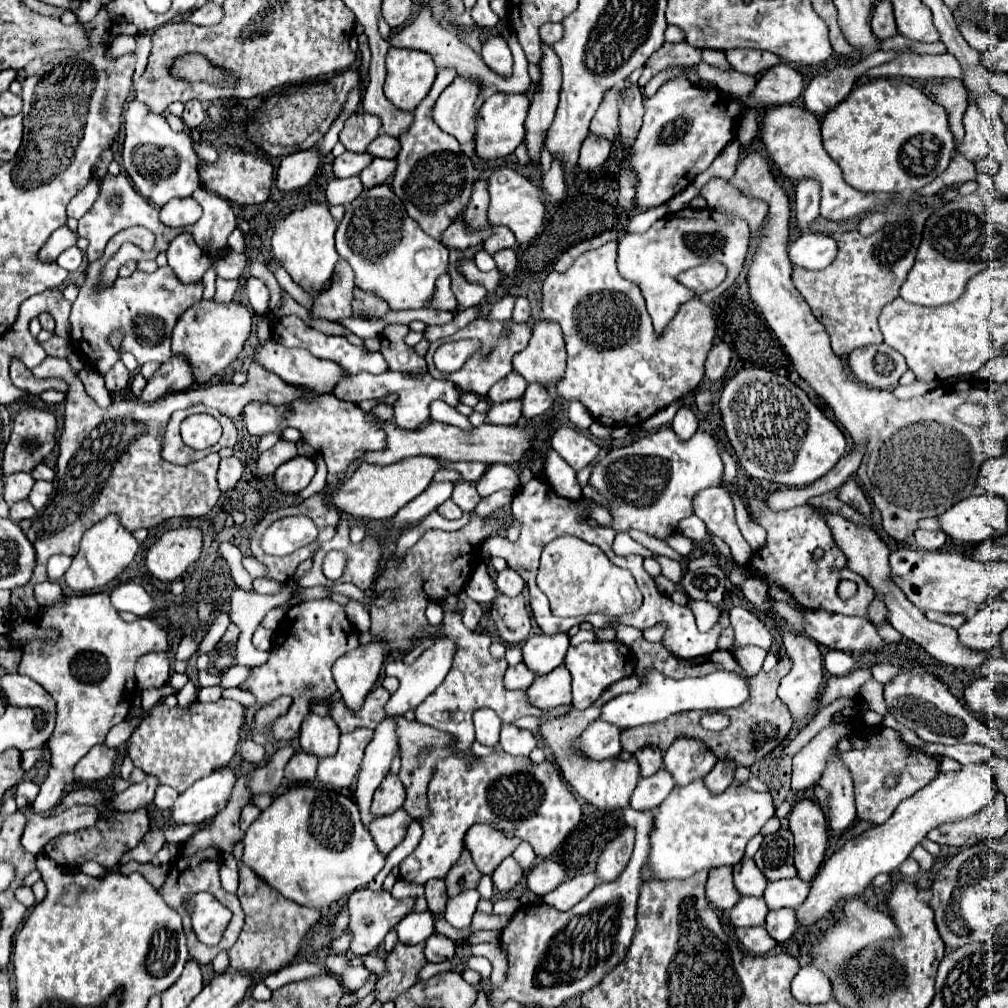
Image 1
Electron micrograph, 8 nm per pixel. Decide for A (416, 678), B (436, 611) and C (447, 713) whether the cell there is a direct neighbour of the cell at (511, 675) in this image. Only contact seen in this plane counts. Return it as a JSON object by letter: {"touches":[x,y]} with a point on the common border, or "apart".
{"A":"apart","B":"apart","C":{"touches":[506,686]}}

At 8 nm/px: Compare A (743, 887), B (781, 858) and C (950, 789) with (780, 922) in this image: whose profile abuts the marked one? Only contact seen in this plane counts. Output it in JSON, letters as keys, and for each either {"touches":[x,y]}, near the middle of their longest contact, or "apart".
{"A":"apart","B":"apart","C":{"touches":[797,919]}}

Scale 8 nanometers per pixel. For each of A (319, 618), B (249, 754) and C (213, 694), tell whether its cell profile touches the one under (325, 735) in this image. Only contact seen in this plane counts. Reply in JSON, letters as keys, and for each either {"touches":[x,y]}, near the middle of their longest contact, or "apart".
{"A":{"touches":[301,723]},"B":"apart","C":"apart"}

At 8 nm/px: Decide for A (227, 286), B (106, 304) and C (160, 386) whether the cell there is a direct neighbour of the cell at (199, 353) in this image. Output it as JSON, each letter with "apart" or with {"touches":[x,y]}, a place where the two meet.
{"A":{"touches":[222,301]},"B":{"touches":[177,321]},"C":{"touches":[189,364]}}

